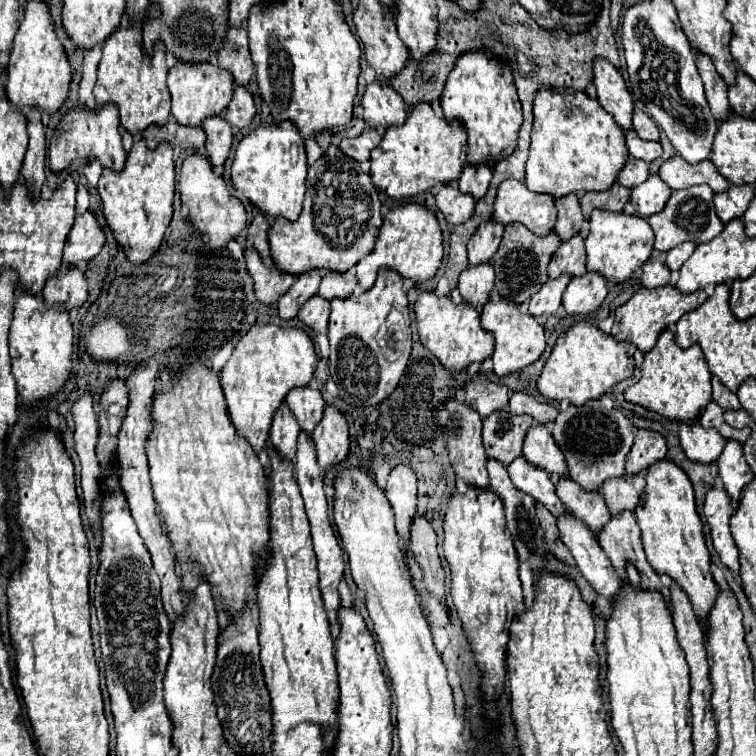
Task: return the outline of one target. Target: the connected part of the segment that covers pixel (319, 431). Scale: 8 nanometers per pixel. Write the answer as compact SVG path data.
M326 407L324 417L316 427L312 439L316 445L316 457L318 457L322 475L332 467L340 465L348 457L348 447L350 447L348 425L344 415L338 409Z

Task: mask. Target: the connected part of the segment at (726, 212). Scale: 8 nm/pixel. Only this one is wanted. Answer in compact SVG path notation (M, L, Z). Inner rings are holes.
M748 185L730 187L726 193L720 193L714 197L716 215L720 217L722 223L728 223L732 219L740 219L746 213L752 197L754 197L754 189Z

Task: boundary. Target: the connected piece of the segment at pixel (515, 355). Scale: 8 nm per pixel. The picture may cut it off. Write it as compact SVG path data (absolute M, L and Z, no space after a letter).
M500 299L500 301L490 301L488 305L484 305L482 327L484 327L484 331L492 333L492 337L494 337L492 363L494 363L494 373L498 377L522 371L524 367L536 363L540 359L540 355L544 353L544 347L546 347L544 327L530 313L520 313L518 305L512 305L510 301Z

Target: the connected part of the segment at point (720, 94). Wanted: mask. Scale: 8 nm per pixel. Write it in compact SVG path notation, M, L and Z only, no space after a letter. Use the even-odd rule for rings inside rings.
M696 53L696 65L698 65L698 73L704 81L710 111L716 121L724 121L730 111L728 97L726 97L726 83L720 81L720 75L716 73L716 69L712 67L712 61L706 55L702 57L700 53Z

